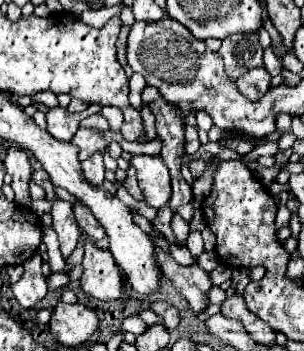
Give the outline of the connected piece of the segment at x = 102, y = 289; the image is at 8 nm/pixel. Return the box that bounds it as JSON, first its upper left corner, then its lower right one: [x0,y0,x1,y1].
[80,240,122,302]

